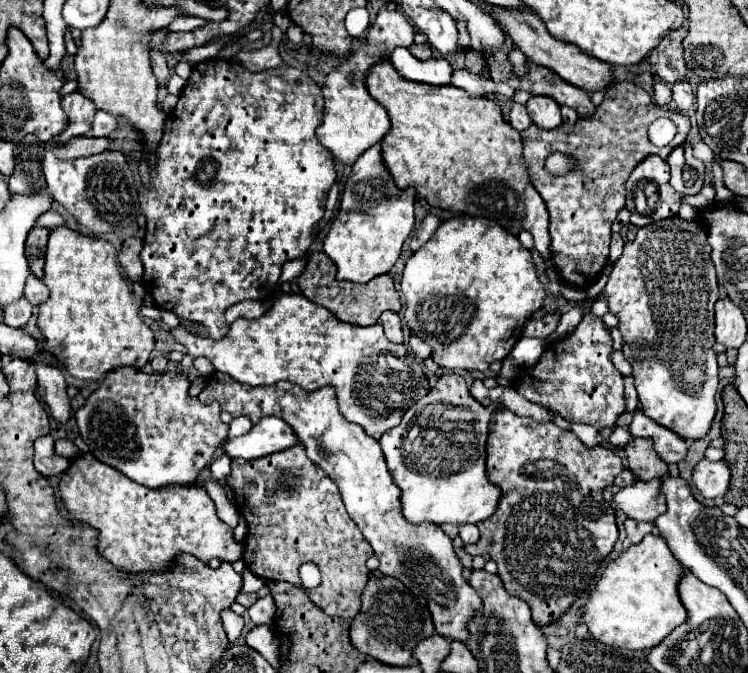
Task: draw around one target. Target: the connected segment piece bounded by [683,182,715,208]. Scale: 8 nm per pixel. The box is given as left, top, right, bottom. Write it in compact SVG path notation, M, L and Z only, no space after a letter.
M707 182L703 186L703 190L695 196L683 196L683 202L689 202L691 206L695 208L707 208L709 204L713 204L715 200L715 188L713 188L713 182Z

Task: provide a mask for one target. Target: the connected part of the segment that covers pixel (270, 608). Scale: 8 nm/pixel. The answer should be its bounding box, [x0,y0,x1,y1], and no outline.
[249,594,276,624]

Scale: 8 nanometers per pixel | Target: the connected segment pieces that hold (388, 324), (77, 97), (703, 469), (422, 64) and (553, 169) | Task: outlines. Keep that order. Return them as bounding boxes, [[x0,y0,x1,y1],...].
[[379,312,403,344],[57,92,97,142],[693,458,731,500],[391,48,453,86],[545,154,575,176]]

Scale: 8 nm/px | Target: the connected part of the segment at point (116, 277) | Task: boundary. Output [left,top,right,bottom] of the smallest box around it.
[37,226,155,380]

